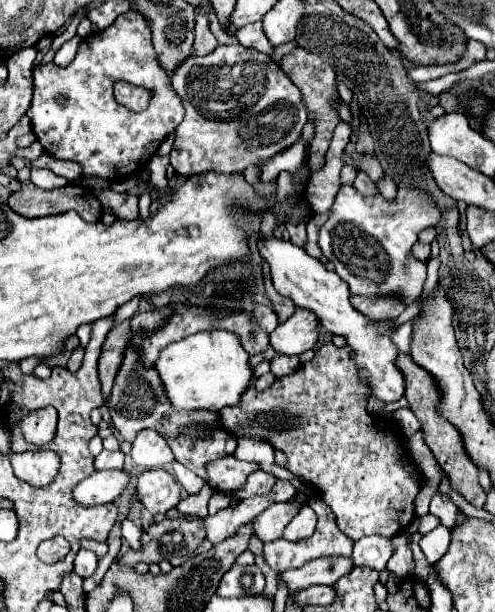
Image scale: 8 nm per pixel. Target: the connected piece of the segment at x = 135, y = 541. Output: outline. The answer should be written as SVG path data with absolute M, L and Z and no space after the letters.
M123 527L123 539L127 539L127 543L131 545L131 548L138 551L141 548L141 531L137 527Z

